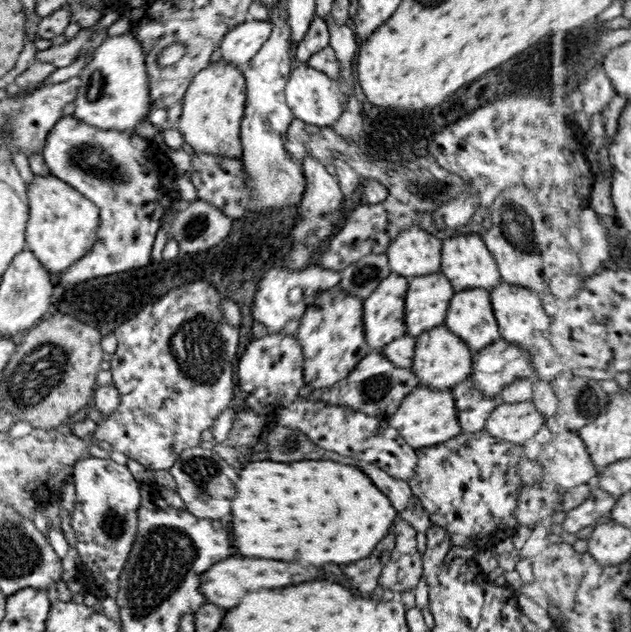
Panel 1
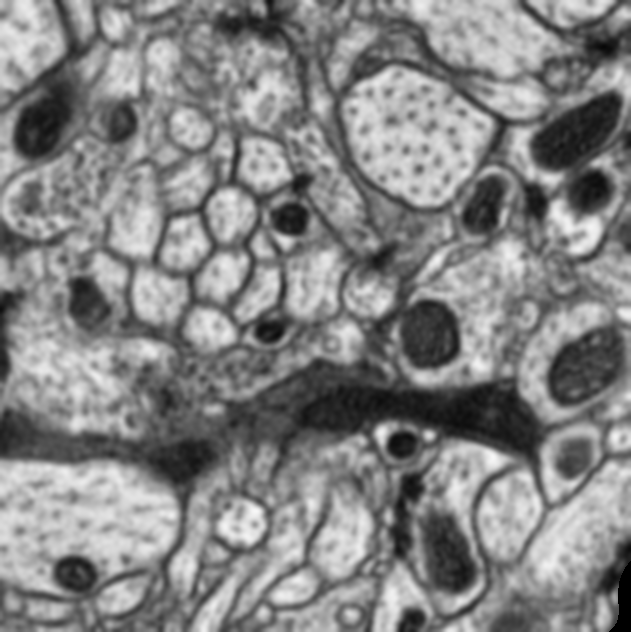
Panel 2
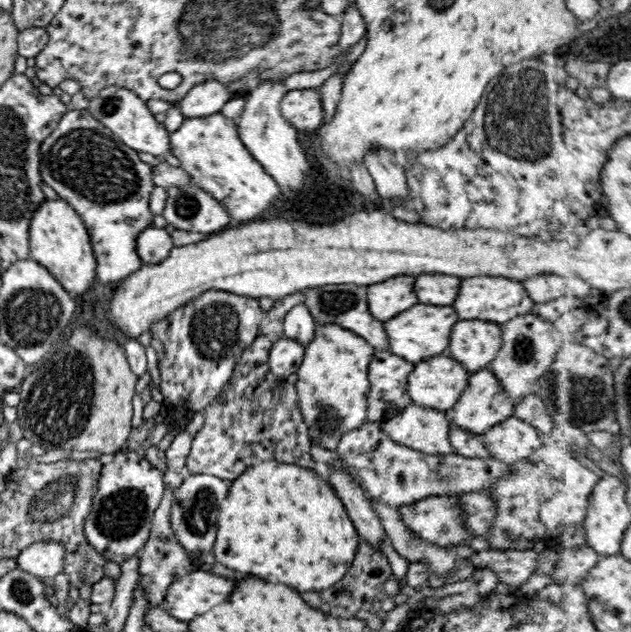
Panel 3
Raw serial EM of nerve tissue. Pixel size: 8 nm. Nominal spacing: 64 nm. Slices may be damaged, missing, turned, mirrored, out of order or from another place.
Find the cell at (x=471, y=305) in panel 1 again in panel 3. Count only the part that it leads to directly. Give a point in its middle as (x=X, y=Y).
(x=474, y=341)

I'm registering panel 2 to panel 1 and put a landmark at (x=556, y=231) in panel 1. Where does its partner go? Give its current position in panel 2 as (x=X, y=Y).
(x=51, y=292)

